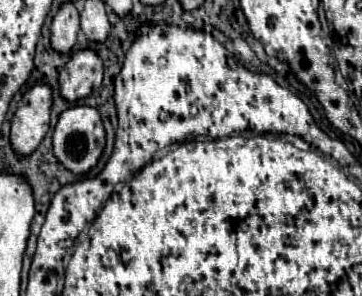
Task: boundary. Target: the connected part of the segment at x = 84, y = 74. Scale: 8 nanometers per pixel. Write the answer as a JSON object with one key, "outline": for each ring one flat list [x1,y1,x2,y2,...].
{"outline":[[79,50,59,72,59,92,67,102,87,98,103,82,103,64,93,50]]}

